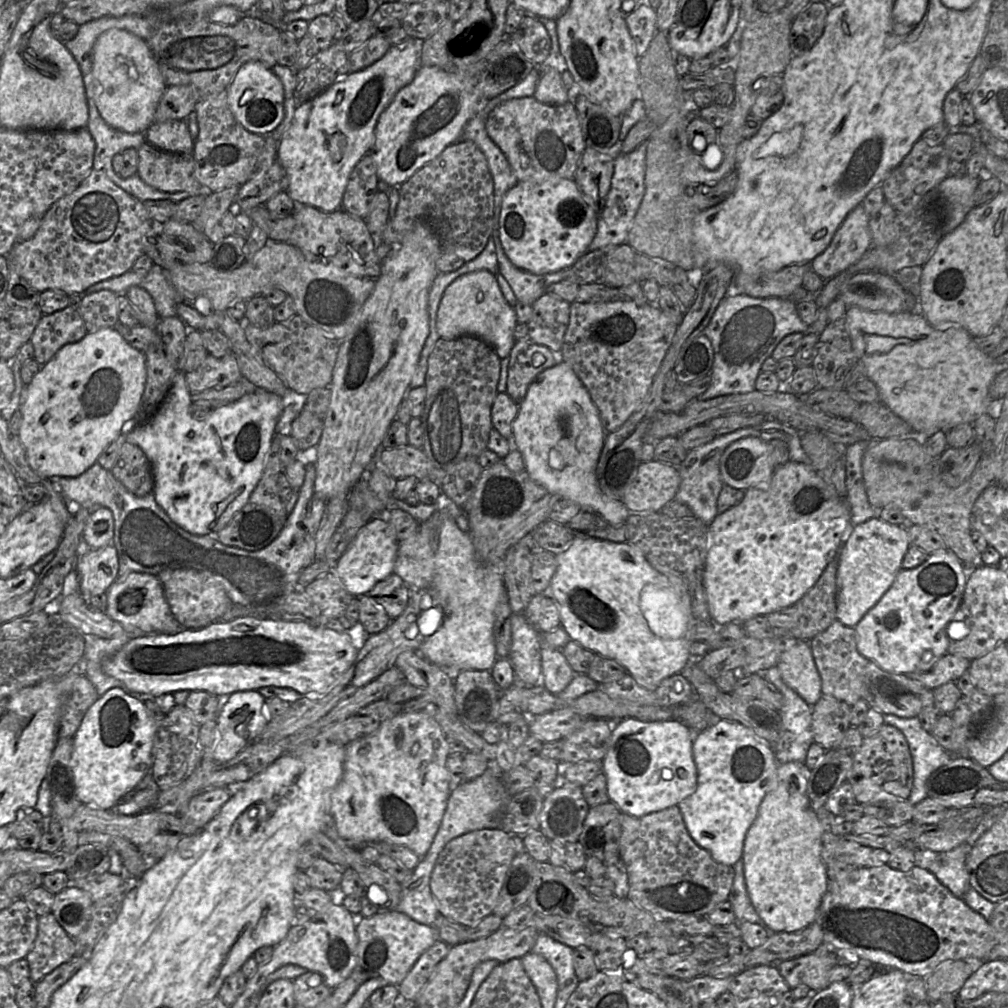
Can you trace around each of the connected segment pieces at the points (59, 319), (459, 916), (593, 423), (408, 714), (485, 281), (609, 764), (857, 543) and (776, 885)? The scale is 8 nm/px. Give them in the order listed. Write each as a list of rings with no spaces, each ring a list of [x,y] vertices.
[[[69,305],[52,314],[43,314],[30,339],[34,359],[40,366],[45,365],[61,347],[81,340],[87,333],[79,308]]]
[[[502,829],[476,830],[450,841],[439,854],[430,877],[438,913],[464,927],[474,927],[492,914],[515,855],[513,836]]]
[[[565,361],[542,371],[530,384],[519,404],[519,412],[512,424],[512,442],[524,460],[525,471],[537,484],[551,494],[576,503],[581,511],[593,512],[613,526],[625,524],[630,515],[623,501],[609,498],[599,488],[596,468],[603,450],[607,432],[589,391]]]
[[[403,711],[384,721],[373,733],[346,746],[344,772],[331,795],[332,825],[352,845],[385,841],[403,845],[421,858],[438,832],[451,793],[446,766],[449,741],[439,723],[424,711]]]
[[[487,270],[456,278],[445,289],[436,314],[436,330],[441,339],[476,336],[488,343],[501,359],[510,355],[516,342],[514,329],[517,323],[514,307],[503,296],[496,276]]]
[[[628,717],[613,724],[607,753],[602,760],[610,802],[634,817],[678,805],[697,786],[697,768],[692,755],[694,731],[669,719],[642,721]]]
[[[871,518],[854,527],[838,554],[836,620],[855,627],[891,587],[910,546],[903,526]]]
[[[805,763],[778,764],[776,786],[764,796],[744,840],[747,890],[772,933],[796,932],[814,923],[828,888],[827,868],[821,858],[823,826],[807,796],[810,772]]]

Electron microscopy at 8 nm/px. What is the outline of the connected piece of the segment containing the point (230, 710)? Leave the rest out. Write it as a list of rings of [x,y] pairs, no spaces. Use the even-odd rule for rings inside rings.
[[[257,690],[232,693],[222,705],[216,719],[217,743],[213,752],[213,758],[216,763],[224,763],[233,759],[262,733],[269,721],[265,708],[265,697]]]

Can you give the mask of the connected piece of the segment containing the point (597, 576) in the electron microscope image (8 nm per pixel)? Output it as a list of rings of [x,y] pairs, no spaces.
[[[575,537],[564,552],[555,555],[557,569],[544,595],[554,600],[560,612],[560,626],[572,641],[597,655],[616,660],[642,687],[655,690],[662,680],[681,673],[691,660],[689,651],[697,619],[692,612],[686,583],[655,570],[642,551],[627,543]]]

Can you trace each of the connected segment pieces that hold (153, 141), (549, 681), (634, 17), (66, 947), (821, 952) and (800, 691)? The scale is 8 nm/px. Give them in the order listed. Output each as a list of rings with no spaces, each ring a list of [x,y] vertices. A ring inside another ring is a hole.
[[[185,120],[153,123],[144,134],[146,142],[160,150],[192,154],[194,142]]]
[[[541,641],[542,685],[551,693],[559,694],[572,682],[575,672],[560,649]]]
[[[640,5],[629,14],[625,14],[625,21],[634,41],[637,56],[641,57],[656,34],[656,10],[651,6]]]
[[[53,913],[38,917],[38,933],[26,960],[30,980],[42,980],[59,965],[77,955],[75,940],[60,926]]]
[[[824,944],[814,953],[780,961],[776,966],[791,989],[806,985],[812,991],[820,991],[830,985],[829,972],[839,963],[834,948]]]
[[[798,640],[783,651],[778,669],[784,683],[808,705],[813,706],[821,697],[821,677],[815,665],[810,641]]]

